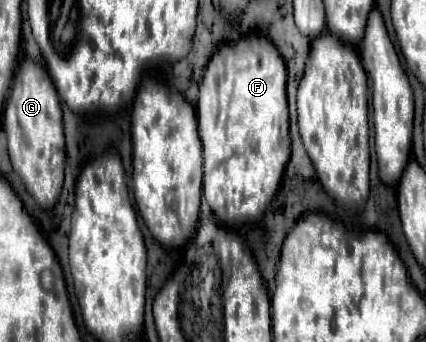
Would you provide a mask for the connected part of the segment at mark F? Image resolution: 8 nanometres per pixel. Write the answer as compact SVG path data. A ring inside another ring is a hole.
M251 33L237 43L225 41L215 49L199 85L197 119L203 143L203 189L207 205L221 225L229 225L231 221L257 223L265 213L267 203L273 199L289 161L287 65L271 39Z

